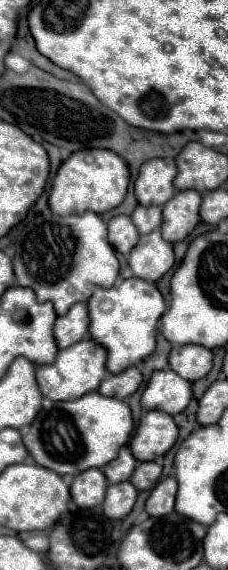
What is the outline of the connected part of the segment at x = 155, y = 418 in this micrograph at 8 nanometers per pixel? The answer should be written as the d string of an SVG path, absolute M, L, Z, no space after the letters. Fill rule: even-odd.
M147 411L139 421L129 449L137 461L155 461L175 445L177 435L179 429L171 415L161 411Z

